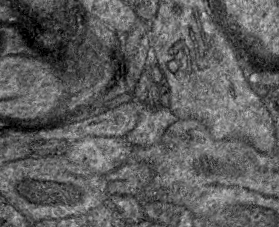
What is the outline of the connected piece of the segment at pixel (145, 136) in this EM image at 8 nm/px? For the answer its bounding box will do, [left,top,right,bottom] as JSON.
[125,104,177,147]

